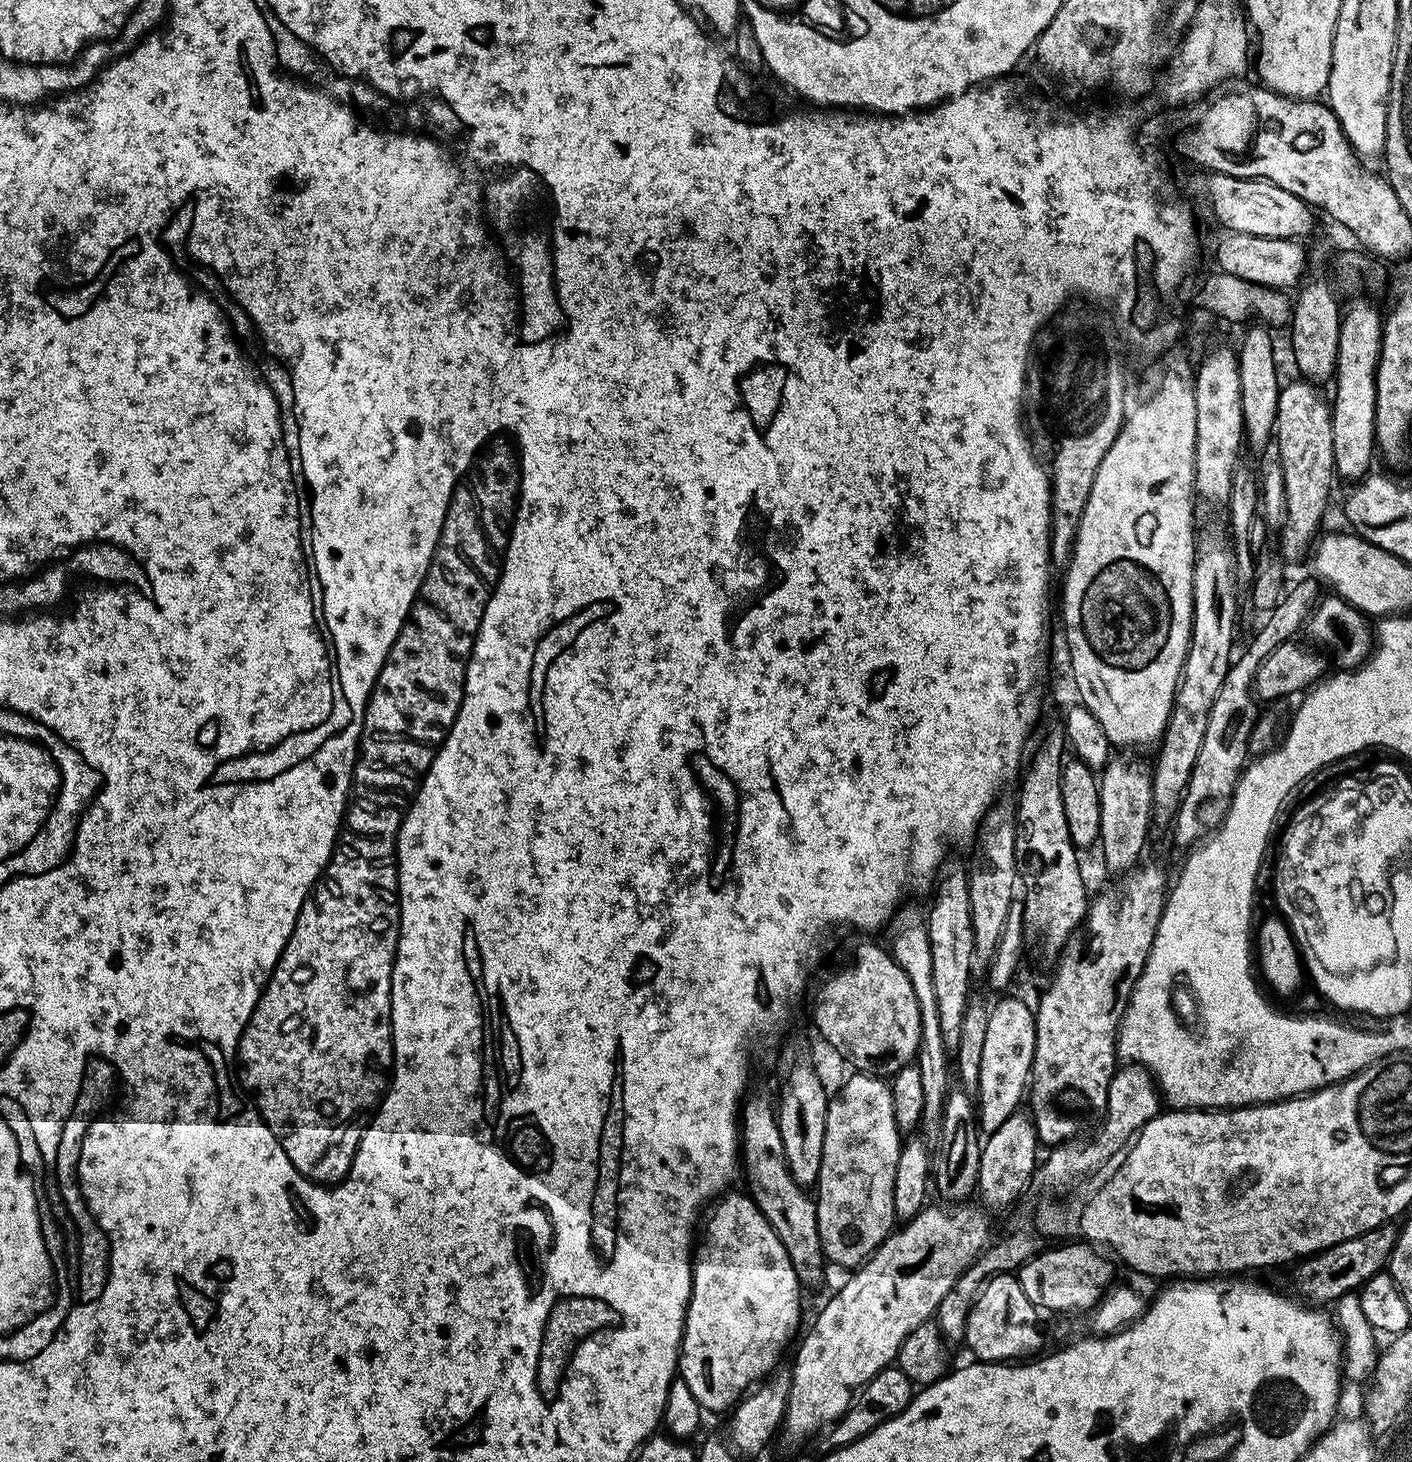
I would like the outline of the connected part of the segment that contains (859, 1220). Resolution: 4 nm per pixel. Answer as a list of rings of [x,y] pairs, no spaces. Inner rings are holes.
[[[852,1074],[840,1093],[829,1099],[821,1170],[814,1185],[820,1248],[829,1265],[859,1268],[893,1231],[897,1223],[894,1178],[901,1145],[902,1133],[895,1122],[889,1081]]]

